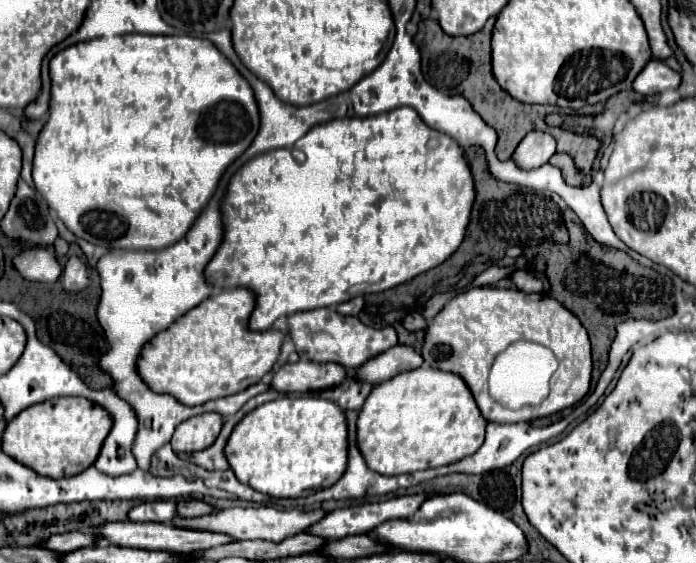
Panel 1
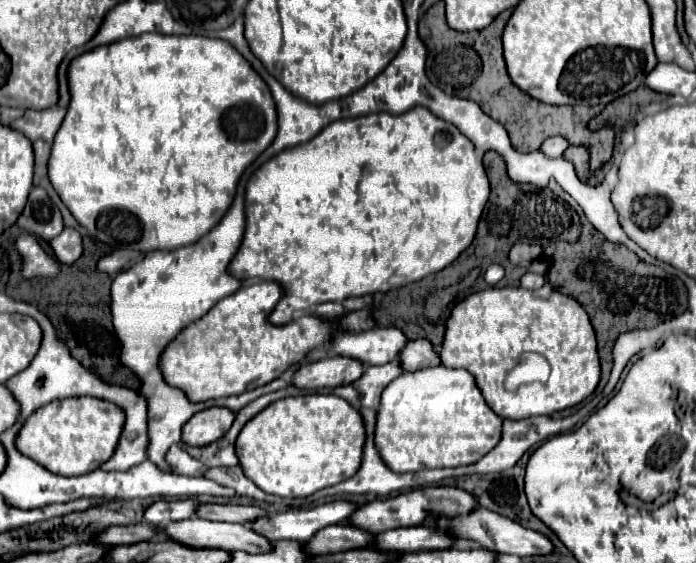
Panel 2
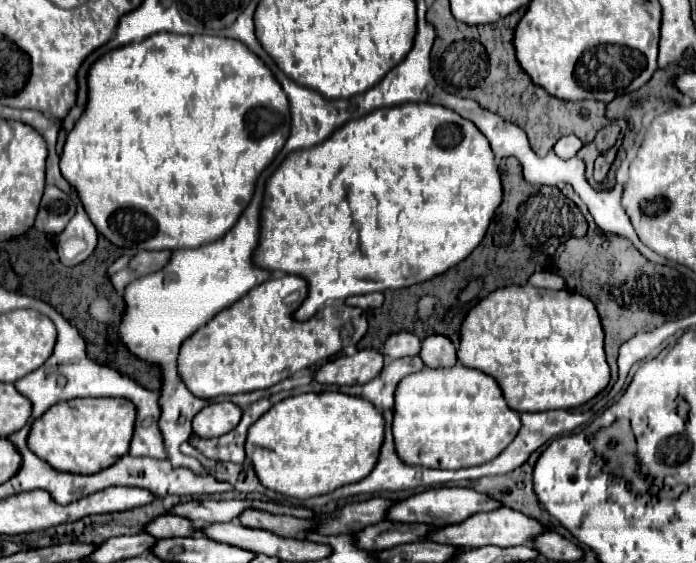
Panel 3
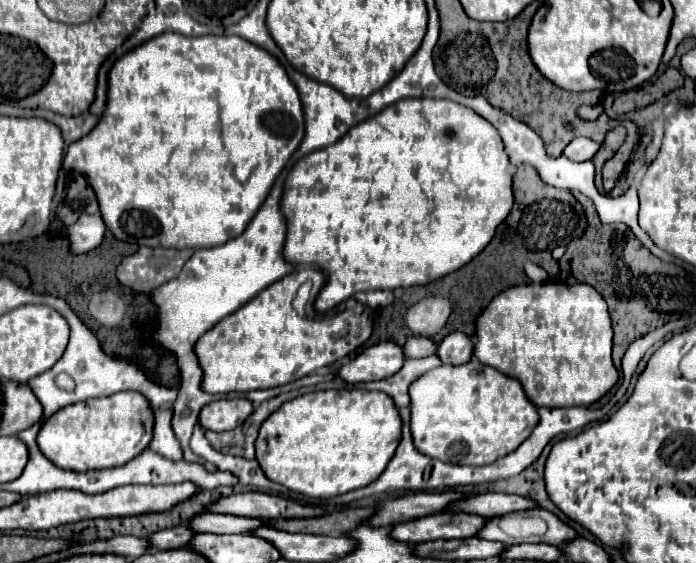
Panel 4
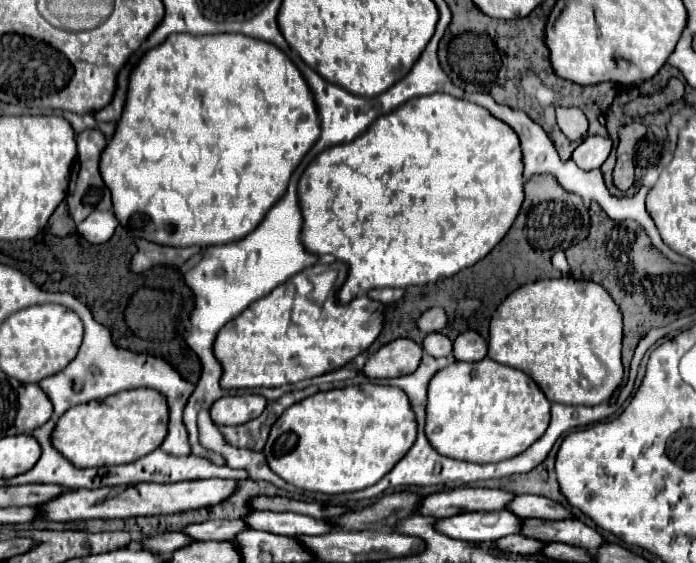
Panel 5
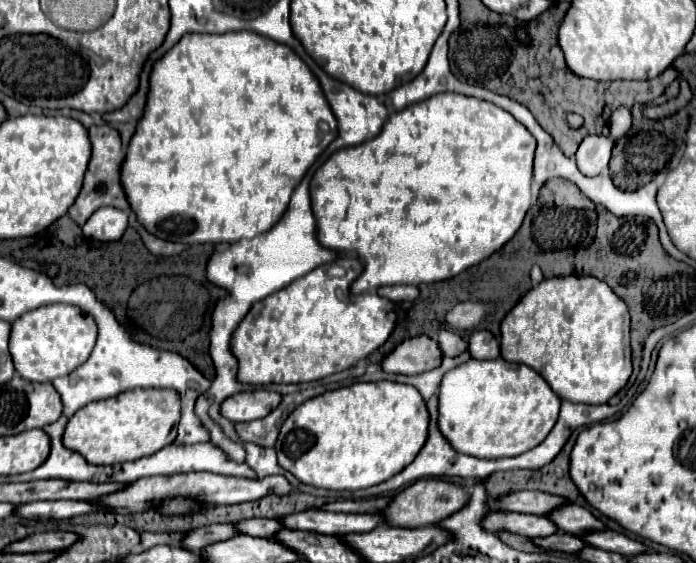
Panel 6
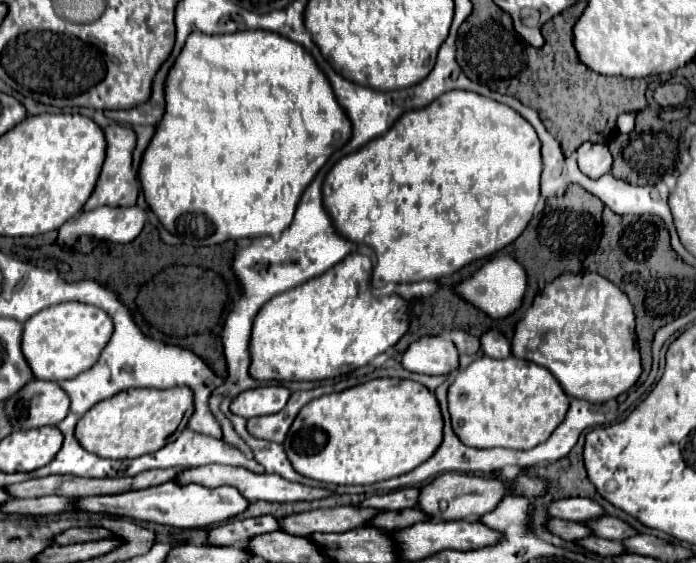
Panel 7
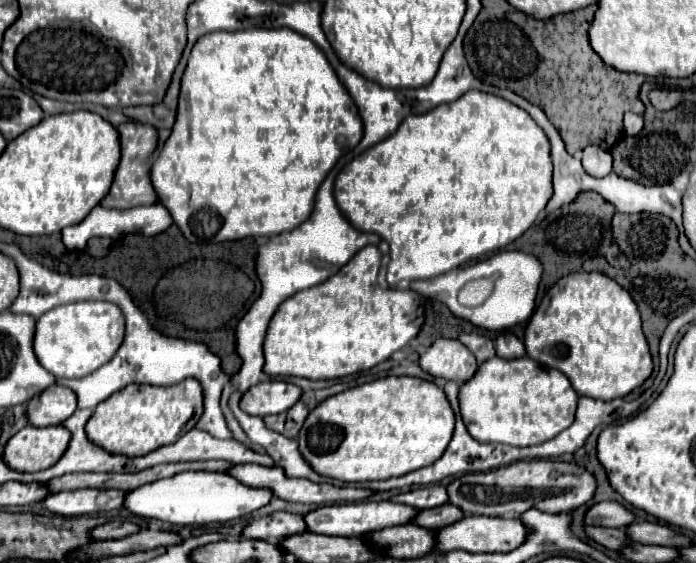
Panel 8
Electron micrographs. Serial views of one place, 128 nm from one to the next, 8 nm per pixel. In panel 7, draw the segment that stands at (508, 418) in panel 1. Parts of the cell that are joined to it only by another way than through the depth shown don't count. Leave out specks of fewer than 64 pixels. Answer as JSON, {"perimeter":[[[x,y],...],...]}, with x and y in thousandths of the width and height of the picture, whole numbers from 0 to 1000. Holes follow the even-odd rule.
{"perimeter":[[[856,483],[807,487],[796,501],[784,504],[784,512],[767,529],[767,540],[759,547],[753,565],[741,575],[736,615],[739,632],[784,650],[819,707],[836,707],[853,718],[888,707],[905,693],[922,664],[911,547],[891,512]]]}

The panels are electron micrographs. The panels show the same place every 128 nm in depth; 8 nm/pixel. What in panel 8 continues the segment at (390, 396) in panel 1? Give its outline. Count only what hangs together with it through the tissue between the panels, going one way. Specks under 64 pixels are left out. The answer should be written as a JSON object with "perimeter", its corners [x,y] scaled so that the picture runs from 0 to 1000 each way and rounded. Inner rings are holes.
{"perimeter":[[[710,632],[690,647],[684,668],[661,686],[661,728],[678,778],[733,792],[767,792],[784,785],[822,757],[830,721],[830,696],[819,675],[796,654],[776,650],[753,632],[724,639]]]}

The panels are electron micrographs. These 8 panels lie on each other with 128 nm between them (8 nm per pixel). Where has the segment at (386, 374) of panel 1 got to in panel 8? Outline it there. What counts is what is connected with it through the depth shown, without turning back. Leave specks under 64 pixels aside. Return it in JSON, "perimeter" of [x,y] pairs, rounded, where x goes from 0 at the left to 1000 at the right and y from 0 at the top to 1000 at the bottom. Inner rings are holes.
{"perimeter":[[[721,590],[713,600],[713,629],[718,636],[753,636],[756,632],[756,618],[753,607],[747,600],[741,600],[736,590]]]}

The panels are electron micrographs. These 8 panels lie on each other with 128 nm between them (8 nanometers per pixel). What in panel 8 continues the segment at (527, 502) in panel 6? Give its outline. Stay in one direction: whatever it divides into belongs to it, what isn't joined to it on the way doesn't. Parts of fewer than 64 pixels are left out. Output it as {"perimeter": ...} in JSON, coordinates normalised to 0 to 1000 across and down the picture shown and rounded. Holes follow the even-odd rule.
{"perimeter":[[[859,892],[842,913],[845,934],[871,934],[871,938],[902,938],[917,920],[911,909],[897,902],[891,892]]]}

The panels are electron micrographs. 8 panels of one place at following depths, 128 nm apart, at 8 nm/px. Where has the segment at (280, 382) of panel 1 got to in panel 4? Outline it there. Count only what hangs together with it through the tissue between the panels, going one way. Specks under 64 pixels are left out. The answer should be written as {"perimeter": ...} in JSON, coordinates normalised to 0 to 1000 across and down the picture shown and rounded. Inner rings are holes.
{"perimeter":[[[549,607],[526,618],[506,643],[494,647],[486,668],[494,679],[514,682],[566,668],[580,650],[580,622],[569,607]]]}

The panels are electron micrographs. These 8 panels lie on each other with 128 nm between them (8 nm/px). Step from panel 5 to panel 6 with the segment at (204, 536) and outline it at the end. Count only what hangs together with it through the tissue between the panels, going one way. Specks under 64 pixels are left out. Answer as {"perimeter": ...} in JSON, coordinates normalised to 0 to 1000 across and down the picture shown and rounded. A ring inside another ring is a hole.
{"perimeter":[[[359,920],[359,924],[342,927],[339,934],[348,948],[379,952],[379,956],[394,956],[394,948],[408,941],[408,931],[402,924],[394,924],[394,920],[391,924],[388,920]]]}

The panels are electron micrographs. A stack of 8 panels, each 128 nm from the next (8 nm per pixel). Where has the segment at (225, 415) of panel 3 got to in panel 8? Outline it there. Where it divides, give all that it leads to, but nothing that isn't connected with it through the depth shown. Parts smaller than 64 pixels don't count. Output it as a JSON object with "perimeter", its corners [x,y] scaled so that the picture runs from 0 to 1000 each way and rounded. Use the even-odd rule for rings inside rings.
{"perimeter":[[[388,675],[388,679],[376,679],[359,689],[348,703],[345,725],[362,739],[402,735],[420,725],[420,718],[431,710],[431,703],[434,703],[434,689],[428,689],[425,682],[405,679],[405,675]]]}

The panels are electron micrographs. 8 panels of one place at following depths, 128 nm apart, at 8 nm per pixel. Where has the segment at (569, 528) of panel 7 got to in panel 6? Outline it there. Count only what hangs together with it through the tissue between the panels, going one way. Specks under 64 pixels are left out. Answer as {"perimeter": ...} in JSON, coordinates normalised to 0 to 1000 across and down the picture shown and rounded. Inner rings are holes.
{"perimeter":[[[704,909],[701,938],[713,938],[713,945],[730,941],[759,956],[782,956],[802,945],[802,934],[790,920],[764,917],[764,913],[741,913],[741,909]]]}

